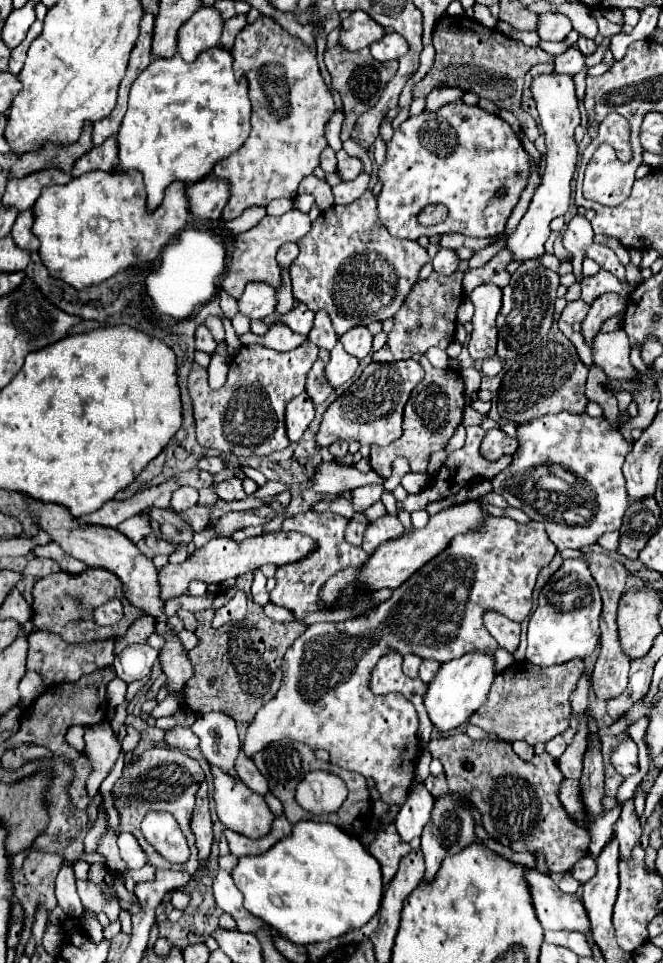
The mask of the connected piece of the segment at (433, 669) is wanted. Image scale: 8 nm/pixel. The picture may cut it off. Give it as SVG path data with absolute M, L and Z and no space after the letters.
M423 661L421 669L419 669L419 677L421 677L425 683L429 683L429 681L437 675L439 667L441 667L441 665L439 665L437 661Z

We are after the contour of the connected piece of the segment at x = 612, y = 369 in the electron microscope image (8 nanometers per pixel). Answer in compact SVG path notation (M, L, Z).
M623 329L613 333L599 333L591 343L593 363L599 365L611 379L633 379L635 367L629 363L629 337Z

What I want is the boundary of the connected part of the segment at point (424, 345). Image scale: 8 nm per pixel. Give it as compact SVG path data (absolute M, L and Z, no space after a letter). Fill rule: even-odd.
M433 271L425 281L419 281L413 285L411 293L407 295L403 307L395 315L393 331L389 333L387 343L373 353L373 361L377 363L393 363L401 359L411 359L413 355L425 355L429 347L443 345L443 341L449 337L449 343L455 337L455 315L457 307L463 299L461 289L463 273L455 271L451 275L441 275Z

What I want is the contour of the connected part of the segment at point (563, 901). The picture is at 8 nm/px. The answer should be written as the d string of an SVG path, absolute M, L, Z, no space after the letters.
M527 871L533 905L545 931L591 933L589 915L575 893L563 893L547 875Z

